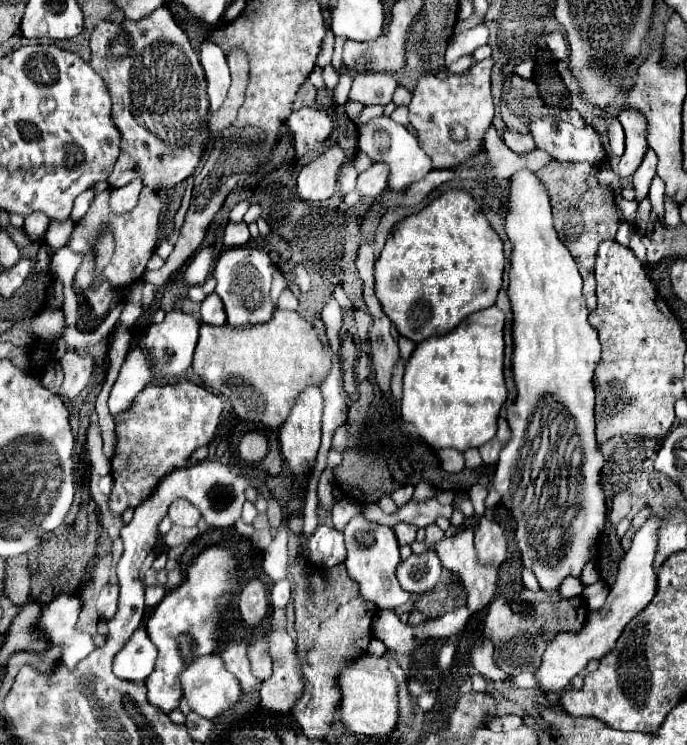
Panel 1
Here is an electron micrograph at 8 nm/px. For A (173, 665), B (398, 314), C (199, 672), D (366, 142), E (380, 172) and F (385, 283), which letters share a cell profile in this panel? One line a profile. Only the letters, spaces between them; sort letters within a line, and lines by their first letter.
A
B F
C
D
E

